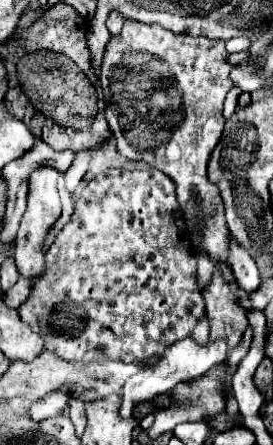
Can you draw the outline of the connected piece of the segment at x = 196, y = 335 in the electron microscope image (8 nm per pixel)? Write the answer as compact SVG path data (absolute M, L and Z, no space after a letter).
M203 317L203 321L199 321L199 325L191 331L191 339L199 345L207 345L209 341L209 325L207 325L207 317Z

